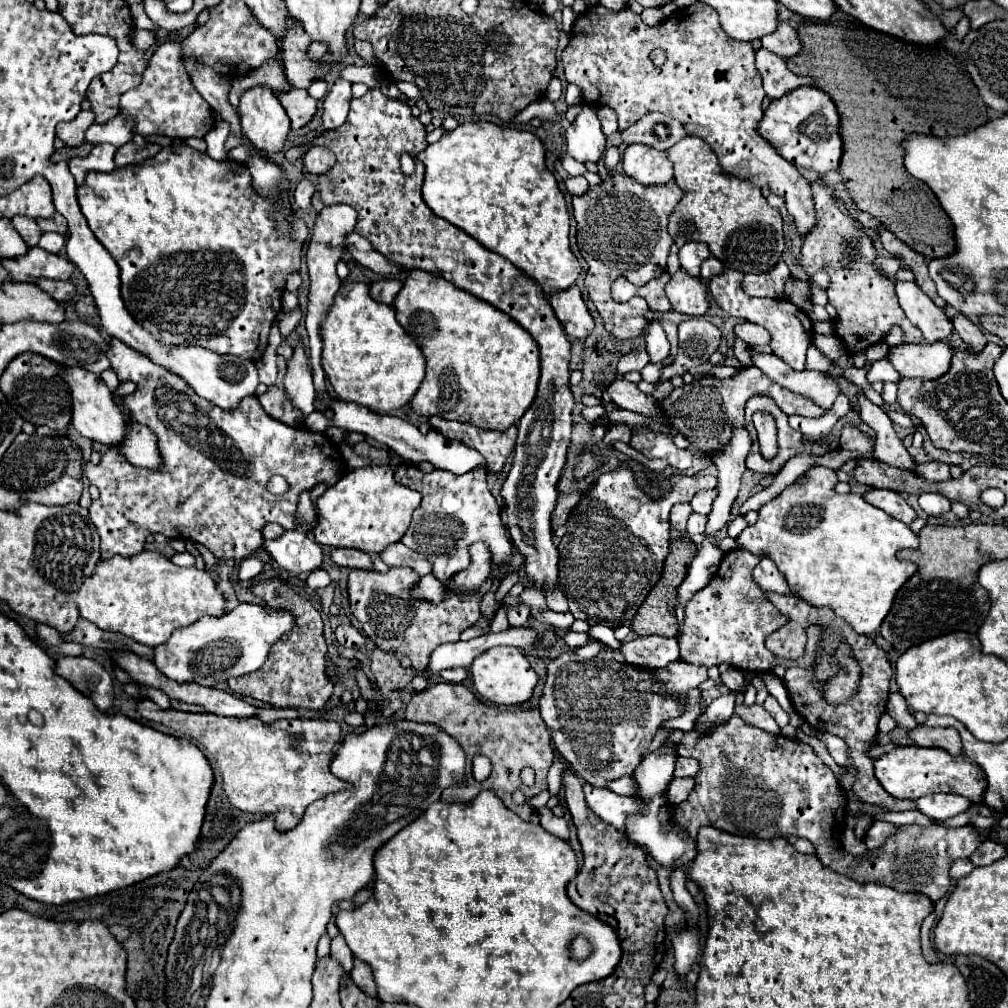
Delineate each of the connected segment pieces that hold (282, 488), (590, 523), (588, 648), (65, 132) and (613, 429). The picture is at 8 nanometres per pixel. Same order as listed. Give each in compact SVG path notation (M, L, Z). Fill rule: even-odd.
M275 475L268 481L267 488L273 494L283 494L288 491L289 486L282 476Z
M626 466L614 472L606 472L598 478L598 482L592 486L592 490L580 500L576 510L570 514L570 520L566 524L568 532L558 544L558 586L564 592L570 614L574 618L586 620L586 622L602 622L610 628L628 626L648 596L648 592L654 588L654 584L660 580L664 560L668 556L668 542L670 542L670 510L676 502L690 502L690 498L698 490L716 488L716 478L702 476L698 478L686 478L686 476L672 476L672 490L664 494L662 500L650 500L646 492L642 492L636 484L636 478L632 470Z
M588 642L588 644L584 644L584 646L580 646L580 648L574 648L572 652L578 656L578 658L594 658L596 654L598 654L598 650L600 650L600 642Z
M82 110L74 120L60 122L56 126L56 136L68 146L80 146L84 142L84 132L90 124L94 124L94 112Z
M614 424L614 426L610 426L610 430L608 430L608 434L604 436L604 444L608 446L608 450L612 450L612 442L616 442L616 440L620 440L620 442L628 442L630 440L630 428L628 426L624 426L624 424Z

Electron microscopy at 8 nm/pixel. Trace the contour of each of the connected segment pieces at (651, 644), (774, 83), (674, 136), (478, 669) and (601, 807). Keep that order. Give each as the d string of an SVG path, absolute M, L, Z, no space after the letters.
M660 636L634 638L630 642L624 642L620 652L628 664L642 668L664 668L680 658L678 638L660 638Z
M762 48L756 52L756 68L762 76L764 90L770 100L780 100L784 94L802 86L814 86L814 78L796 76L786 68L784 58L778 58Z
M660 112L642 116L636 124L622 132L622 140L626 146L640 142L646 146L654 146L656 150L670 150L684 136L686 130L682 128L682 124L676 118Z
M490 648L486 652L482 652L478 658L474 658L472 666L472 682L474 682L474 690L494 702L494 704L504 704L504 706L520 706L524 702L528 702L534 694L534 686L538 682L538 674L534 672L534 668L530 666L530 660L526 658L526 654L522 654L522 650L518 648Z
M584 782L582 788L586 794L586 802L594 810L594 814L598 814L602 820L610 822L612 826L616 826L620 832L624 832L626 816L630 816L642 808L642 802L638 802L638 798L618 796L606 788L590 786L588 782Z

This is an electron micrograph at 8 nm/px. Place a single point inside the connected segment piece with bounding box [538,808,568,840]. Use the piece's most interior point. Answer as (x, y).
(552, 823)

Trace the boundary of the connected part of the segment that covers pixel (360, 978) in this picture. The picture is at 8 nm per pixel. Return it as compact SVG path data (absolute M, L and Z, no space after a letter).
M354 958L352 978L354 978L354 982L356 982L358 988L362 988L370 996L376 996L376 984L374 984L374 978L372 978L372 968L366 962Z

